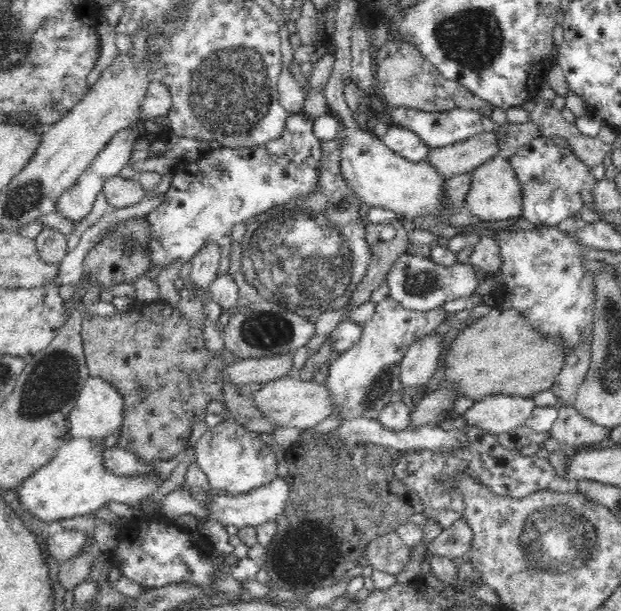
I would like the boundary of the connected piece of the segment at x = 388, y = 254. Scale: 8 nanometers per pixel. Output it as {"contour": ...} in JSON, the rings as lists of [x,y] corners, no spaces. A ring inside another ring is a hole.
{"contour":[[[361,203],[361,205],[359,205],[359,218],[361,218],[363,226],[365,227],[365,239],[367,239],[367,243],[369,243],[370,246],[369,248],[371,248],[372,251],[372,261],[365,277],[362,279],[362,282],[355,287],[355,291],[353,291],[351,297],[347,299],[347,303],[343,305],[342,313],[345,317],[343,317],[341,322],[343,320],[349,320],[351,313],[359,307],[359,305],[363,305],[365,301],[370,300],[371,293],[373,293],[373,291],[375,291],[375,289],[383,283],[388,271],[393,266],[393,263],[398,259],[399,255],[407,251],[407,231],[402,226],[399,217],[394,222],[374,225],[369,221],[365,221],[367,220],[366,217],[370,208],[371,207],[365,205],[365,203]],[[344,309],[346,309],[345,312],[343,312]]]}

